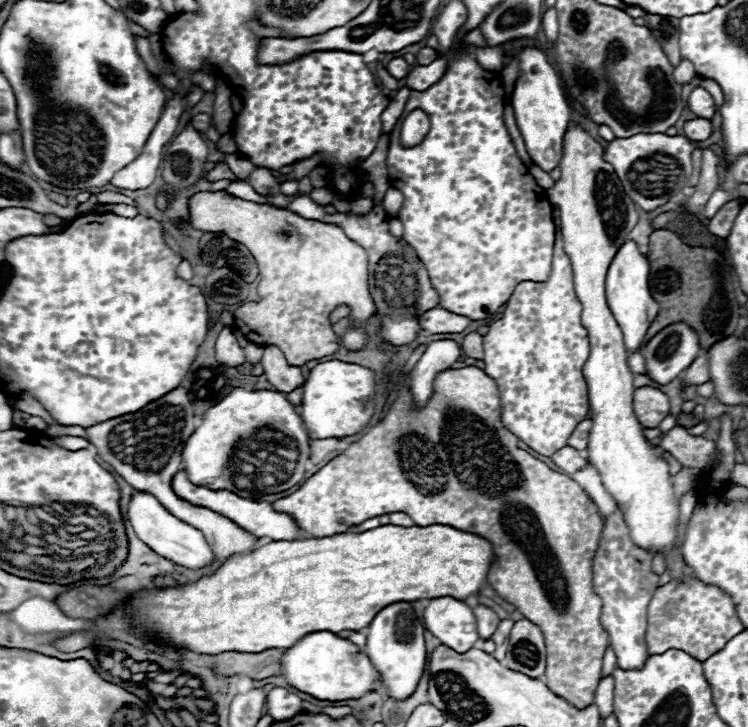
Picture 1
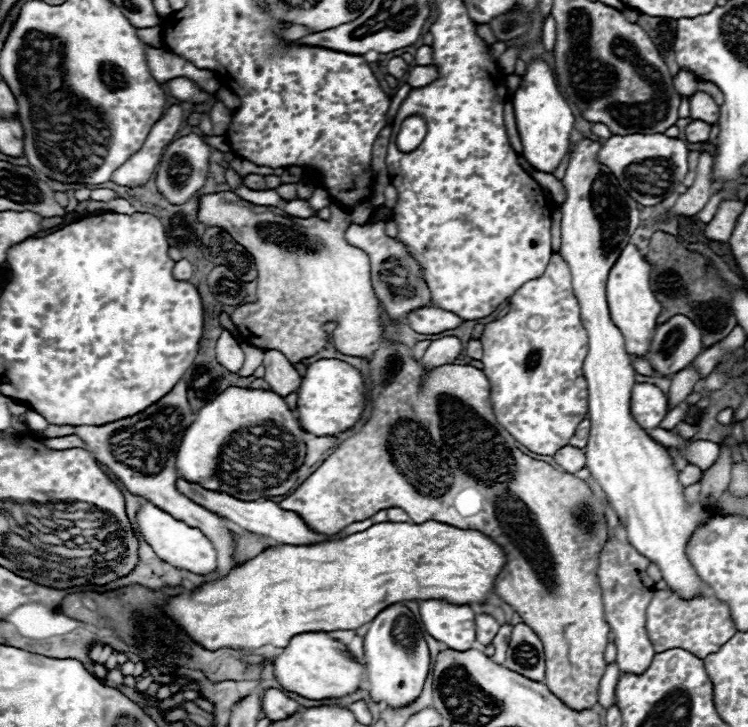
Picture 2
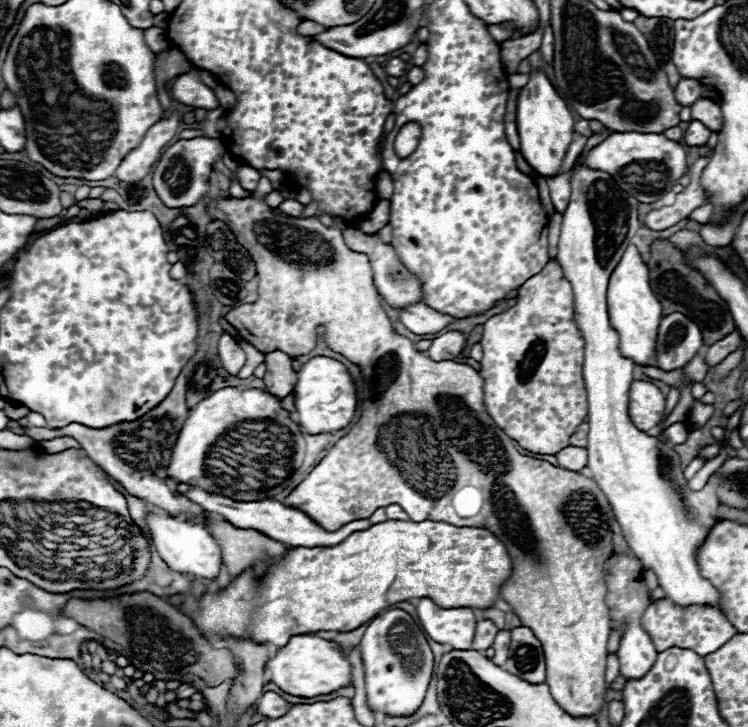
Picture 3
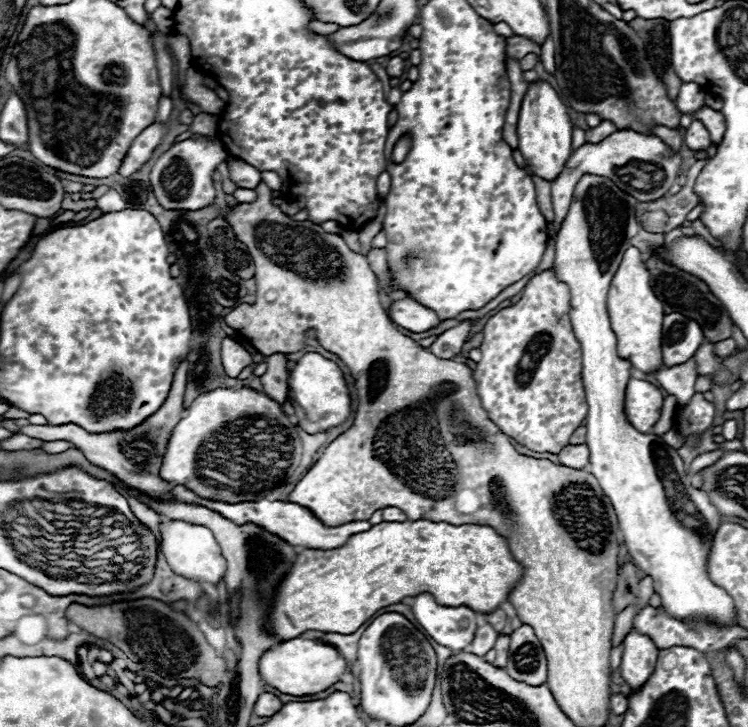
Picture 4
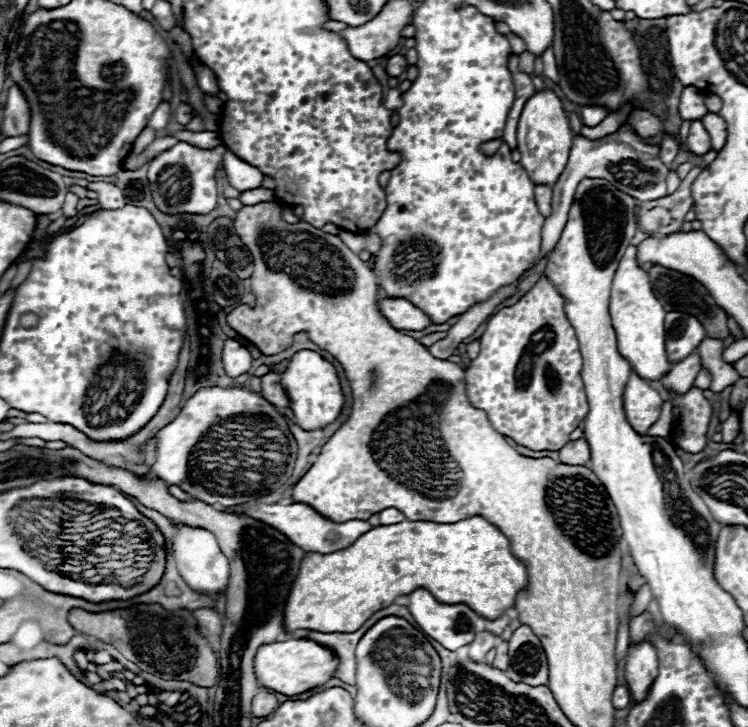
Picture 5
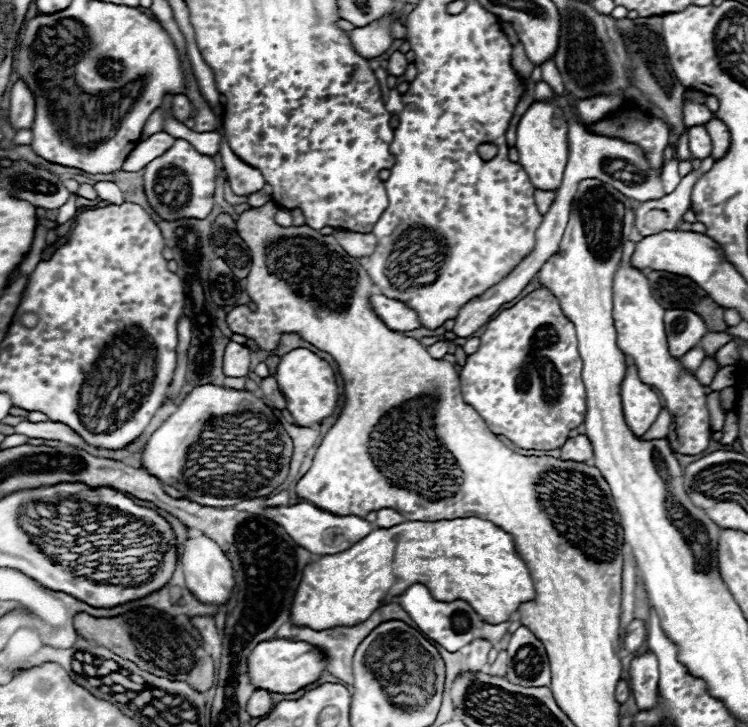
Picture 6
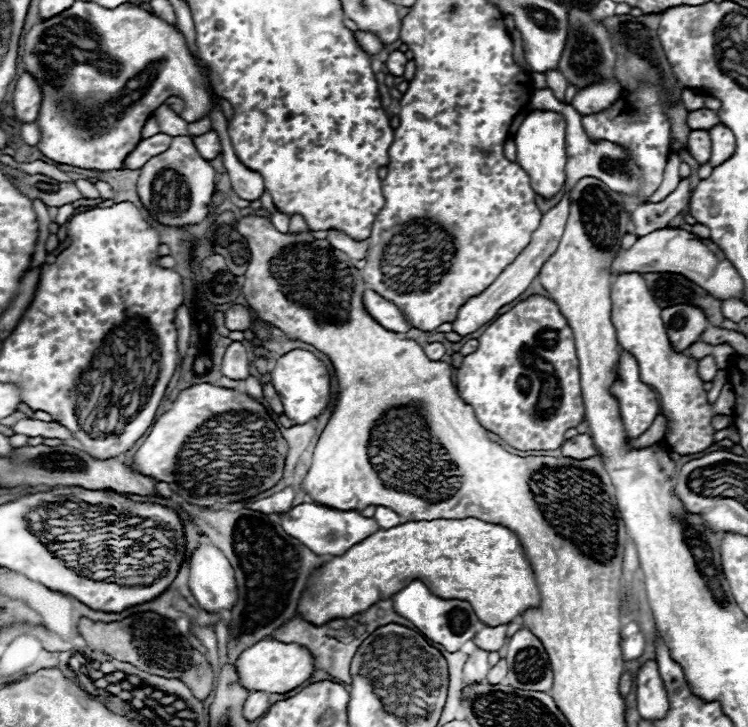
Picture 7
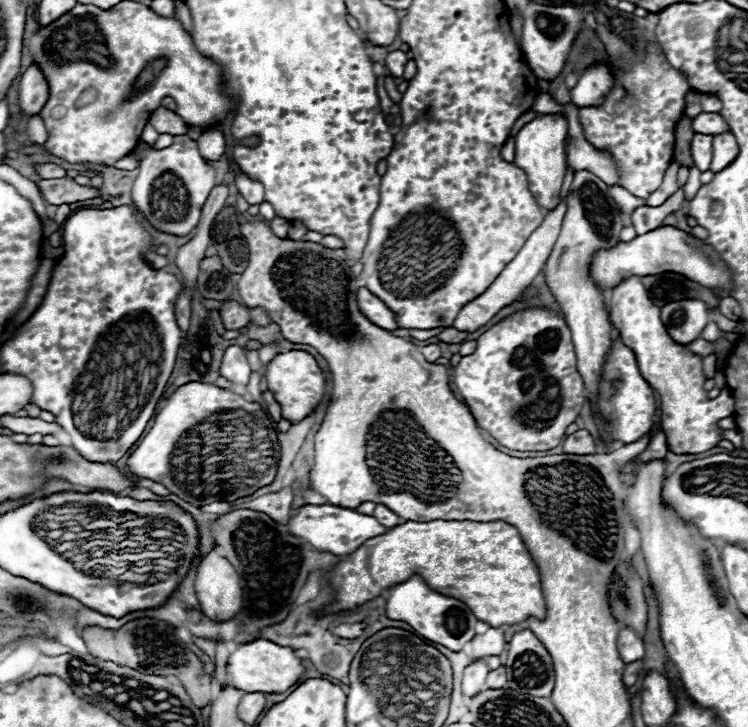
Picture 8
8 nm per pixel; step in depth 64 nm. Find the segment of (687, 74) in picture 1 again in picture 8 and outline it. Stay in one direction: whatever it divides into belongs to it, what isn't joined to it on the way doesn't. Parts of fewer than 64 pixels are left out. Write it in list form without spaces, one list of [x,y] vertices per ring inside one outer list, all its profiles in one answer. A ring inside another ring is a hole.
[[[702,112],[692,120],[692,130],[694,132],[708,132],[710,136],[722,134],[722,132],[730,132],[726,120],[716,114],[716,112]]]

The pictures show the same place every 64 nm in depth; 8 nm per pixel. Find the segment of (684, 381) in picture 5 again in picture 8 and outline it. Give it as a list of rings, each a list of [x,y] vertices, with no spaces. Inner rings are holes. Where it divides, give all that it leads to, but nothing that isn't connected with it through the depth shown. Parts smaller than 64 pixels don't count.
[[[696,338],[692,344],[688,344],[688,350],[690,352],[696,352],[698,356],[706,356],[706,354],[712,354],[714,352],[712,344],[706,342],[706,340],[702,340],[702,338]]]

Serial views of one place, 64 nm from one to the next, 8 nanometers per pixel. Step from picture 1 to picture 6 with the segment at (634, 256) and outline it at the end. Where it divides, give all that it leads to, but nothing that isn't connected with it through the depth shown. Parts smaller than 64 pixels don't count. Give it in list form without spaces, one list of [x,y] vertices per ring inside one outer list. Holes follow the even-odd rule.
[[[634,242],[624,244],[622,264],[614,274],[614,326],[618,334],[618,348],[632,358],[638,368],[640,380],[660,390],[664,398],[664,408],[672,416],[672,432],[666,436],[670,448],[680,454],[700,454],[710,444],[710,414],[706,408],[706,392],[704,386],[698,382],[696,374],[682,368],[678,358],[672,358],[668,352],[668,340],[664,330],[664,308],[654,300],[650,294],[650,286],[646,276],[628,266],[628,260],[634,252]]]

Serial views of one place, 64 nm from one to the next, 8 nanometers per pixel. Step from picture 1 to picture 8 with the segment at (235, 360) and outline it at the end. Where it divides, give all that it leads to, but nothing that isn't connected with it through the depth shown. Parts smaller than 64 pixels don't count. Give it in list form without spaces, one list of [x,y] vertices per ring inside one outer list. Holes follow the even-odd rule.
[[[230,346],[224,352],[222,358],[222,366],[220,366],[220,376],[224,376],[226,380],[230,380],[232,384],[248,384],[250,378],[250,366],[246,362],[246,352],[240,346]]]

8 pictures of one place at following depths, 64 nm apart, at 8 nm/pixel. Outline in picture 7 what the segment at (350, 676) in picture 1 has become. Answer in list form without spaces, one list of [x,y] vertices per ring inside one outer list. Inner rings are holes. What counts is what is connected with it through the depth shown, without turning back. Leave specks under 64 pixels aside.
[[[260,640],[252,648],[246,648],[236,658],[236,674],[240,684],[250,692],[270,692],[270,694],[284,694],[306,682],[312,672],[316,670],[312,656],[306,648],[298,644],[284,644],[278,640]]]

